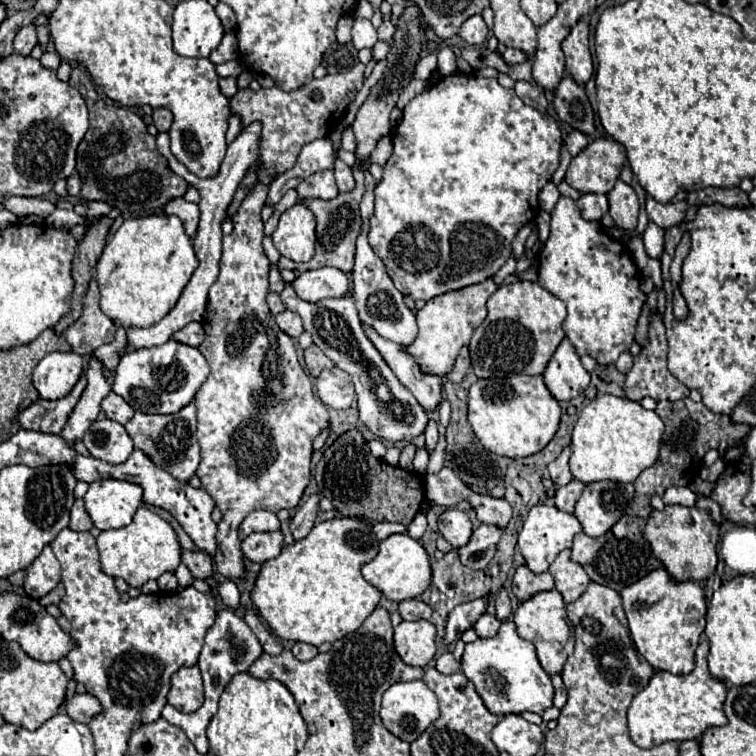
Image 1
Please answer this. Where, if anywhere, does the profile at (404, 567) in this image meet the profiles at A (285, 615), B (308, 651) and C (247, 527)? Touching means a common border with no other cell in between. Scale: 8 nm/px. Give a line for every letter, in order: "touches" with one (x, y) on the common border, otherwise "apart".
A: touches (362, 573)
B: apart
C: apart

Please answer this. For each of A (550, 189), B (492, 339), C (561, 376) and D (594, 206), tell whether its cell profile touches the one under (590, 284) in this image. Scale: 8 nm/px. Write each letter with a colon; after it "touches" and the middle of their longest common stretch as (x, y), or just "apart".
A: touches (555, 204)
B: touches (560, 300)
C: touches (573, 345)
D: touches (582, 215)

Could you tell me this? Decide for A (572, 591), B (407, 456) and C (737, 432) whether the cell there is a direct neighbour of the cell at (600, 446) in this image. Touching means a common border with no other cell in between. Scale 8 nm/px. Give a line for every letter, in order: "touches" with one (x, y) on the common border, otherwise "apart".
A: apart
B: apart
C: touches (659, 445)

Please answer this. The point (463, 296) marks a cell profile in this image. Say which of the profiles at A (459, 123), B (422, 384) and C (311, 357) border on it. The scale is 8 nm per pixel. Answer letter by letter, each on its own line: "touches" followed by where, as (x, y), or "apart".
A: touches (458, 288)
B: touches (418, 364)
C: apart

